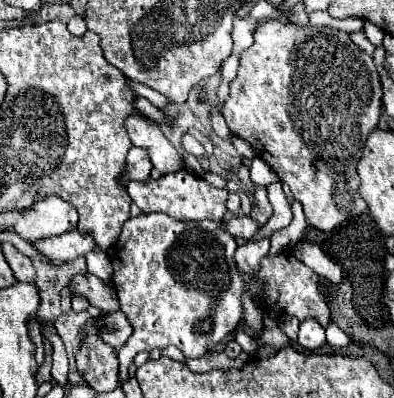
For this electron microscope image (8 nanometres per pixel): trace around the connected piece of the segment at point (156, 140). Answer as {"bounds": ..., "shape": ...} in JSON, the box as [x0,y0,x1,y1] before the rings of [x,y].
{"bounds":[126,116,184,174],"shape":[[[130,116],[126,128],[132,140],[132,146],[144,148],[156,170],[160,170],[162,174],[170,174],[184,168],[180,154],[170,144],[170,140],[160,132],[154,120],[152,124],[148,124],[146,116]]]}

